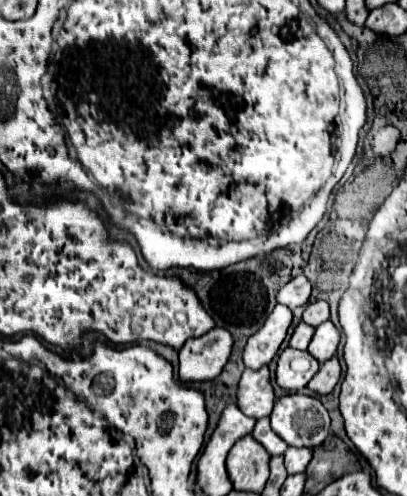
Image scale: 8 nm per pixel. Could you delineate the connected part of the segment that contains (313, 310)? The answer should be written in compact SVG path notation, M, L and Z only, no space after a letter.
M324 300L308 304L306 310L304 310L304 314L302 314L302 322L306 322L312 328L316 328L322 322L326 322L328 318L330 318L330 310L328 310L328 304Z

